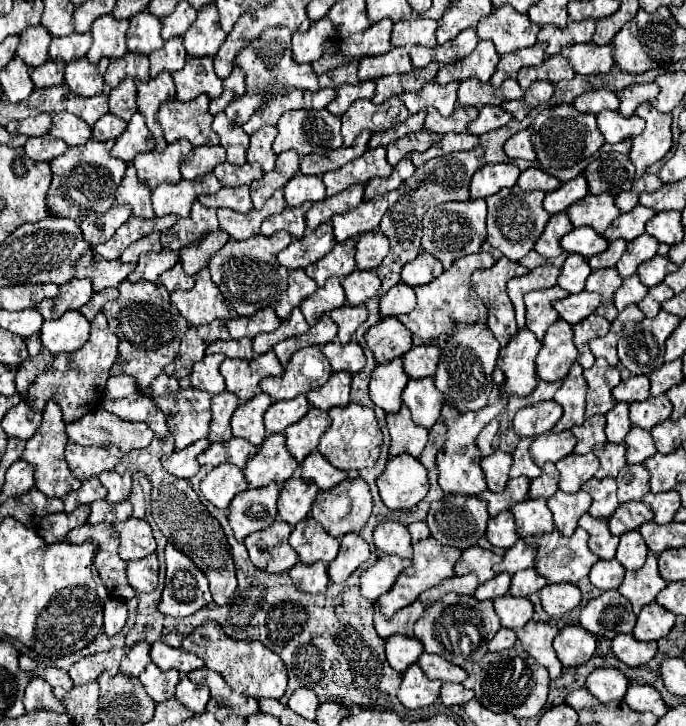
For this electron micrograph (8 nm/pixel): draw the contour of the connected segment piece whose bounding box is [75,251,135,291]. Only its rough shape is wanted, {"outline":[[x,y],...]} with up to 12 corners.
{"outline":[[95,251],[79,259],[75,277],[89,277],[93,291],[117,287],[133,263],[107,261]]}

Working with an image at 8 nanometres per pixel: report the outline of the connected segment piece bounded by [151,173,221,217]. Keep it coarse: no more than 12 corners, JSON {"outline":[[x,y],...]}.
{"outline":[[213,173],[161,183],[151,195],[157,217],[187,217],[197,195],[217,193]]}

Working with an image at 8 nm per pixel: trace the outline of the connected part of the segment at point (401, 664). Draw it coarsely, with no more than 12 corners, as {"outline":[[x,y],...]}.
{"outline":[[393,635],[385,653],[391,667],[403,673],[423,653],[415,637]]}

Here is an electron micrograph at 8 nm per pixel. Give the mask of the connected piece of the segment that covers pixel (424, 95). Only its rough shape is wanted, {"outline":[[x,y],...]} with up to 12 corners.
{"outline":[[427,83],[401,95],[409,113],[427,107],[449,117],[459,83]]}

